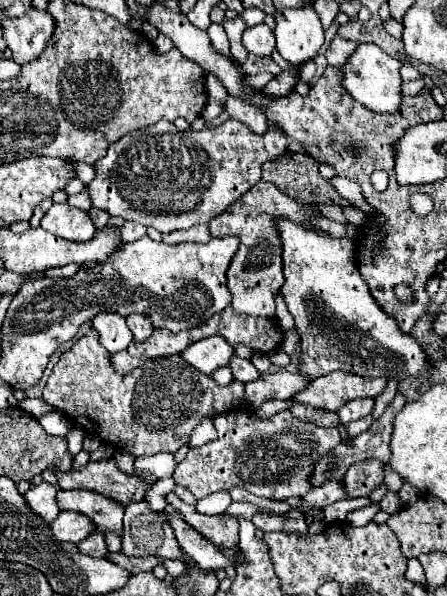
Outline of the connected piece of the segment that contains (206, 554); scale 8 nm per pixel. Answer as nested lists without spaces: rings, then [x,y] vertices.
[[[173,518],[169,520],[169,524],[173,526],[177,540],[181,544],[181,548],[185,548],[185,552],[189,552],[189,556],[201,566],[201,568],[227,568],[227,566],[237,566],[237,558],[239,552],[235,552],[235,558],[225,556],[213,542],[209,542],[205,536],[201,536],[195,528],[191,528],[189,524],[185,524],[185,520],[181,518]]]

